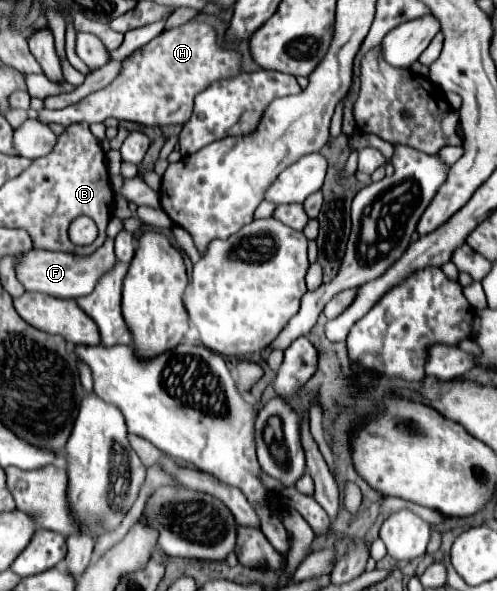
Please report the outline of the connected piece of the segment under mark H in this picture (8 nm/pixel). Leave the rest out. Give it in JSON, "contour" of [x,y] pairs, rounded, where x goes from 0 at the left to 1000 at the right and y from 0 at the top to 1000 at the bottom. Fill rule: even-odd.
{"contour":[[[380,36],[356,49],[316,59],[304,73],[276,83],[252,107],[243,127],[211,151],[175,161],[151,178],[119,188],[78,184],[74,201],[82,208],[143,212],[159,205],[207,208],[215,198],[276,205],[288,212],[368,212],[388,191],[388,168],[425,140],[481,127],[481,90],[441,80],[429,46],[416,39]]]}

